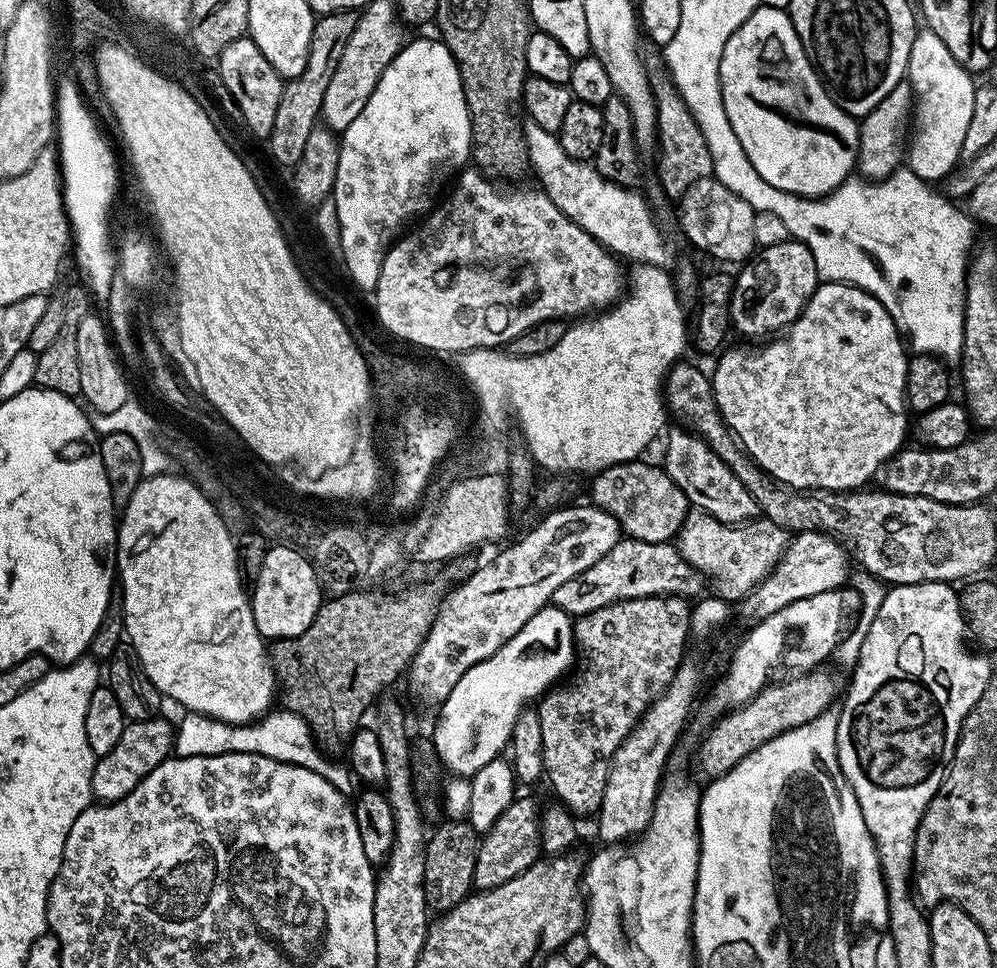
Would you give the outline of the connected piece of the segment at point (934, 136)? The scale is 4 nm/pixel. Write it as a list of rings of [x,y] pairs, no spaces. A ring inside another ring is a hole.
[[[930,30],[917,31],[906,73],[912,86],[914,119],[906,149],[906,164],[918,178],[929,182],[943,181],[961,163],[962,141],[970,127],[970,114],[974,114],[974,94],[978,84],[973,73],[963,68],[946,50],[946,42]]]

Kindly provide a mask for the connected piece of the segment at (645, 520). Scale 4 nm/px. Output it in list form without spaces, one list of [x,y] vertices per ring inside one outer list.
[[[643,459],[631,460],[629,464],[612,464],[595,473],[592,480],[591,503],[606,510],[620,524],[625,537],[642,542],[669,543],[680,533],[682,522],[690,510],[686,494],[666,474],[663,467],[644,464]]]

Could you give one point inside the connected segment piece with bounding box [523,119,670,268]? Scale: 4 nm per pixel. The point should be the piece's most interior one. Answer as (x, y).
(619, 219)

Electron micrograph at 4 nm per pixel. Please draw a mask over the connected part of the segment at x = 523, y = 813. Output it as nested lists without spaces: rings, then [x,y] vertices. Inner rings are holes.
[[[523,794],[517,795],[506,810],[494,822],[494,826],[486,833],[483,833],[479,841],[479,848],[476,851],[476,873],[475,887],[483,890],[485,888],[497,888],[510,878],[518,878],[530,866],[534,866],[536,861],[541,859],[540,851],[540,814],[541,805],[536,805],[534,801]]]

